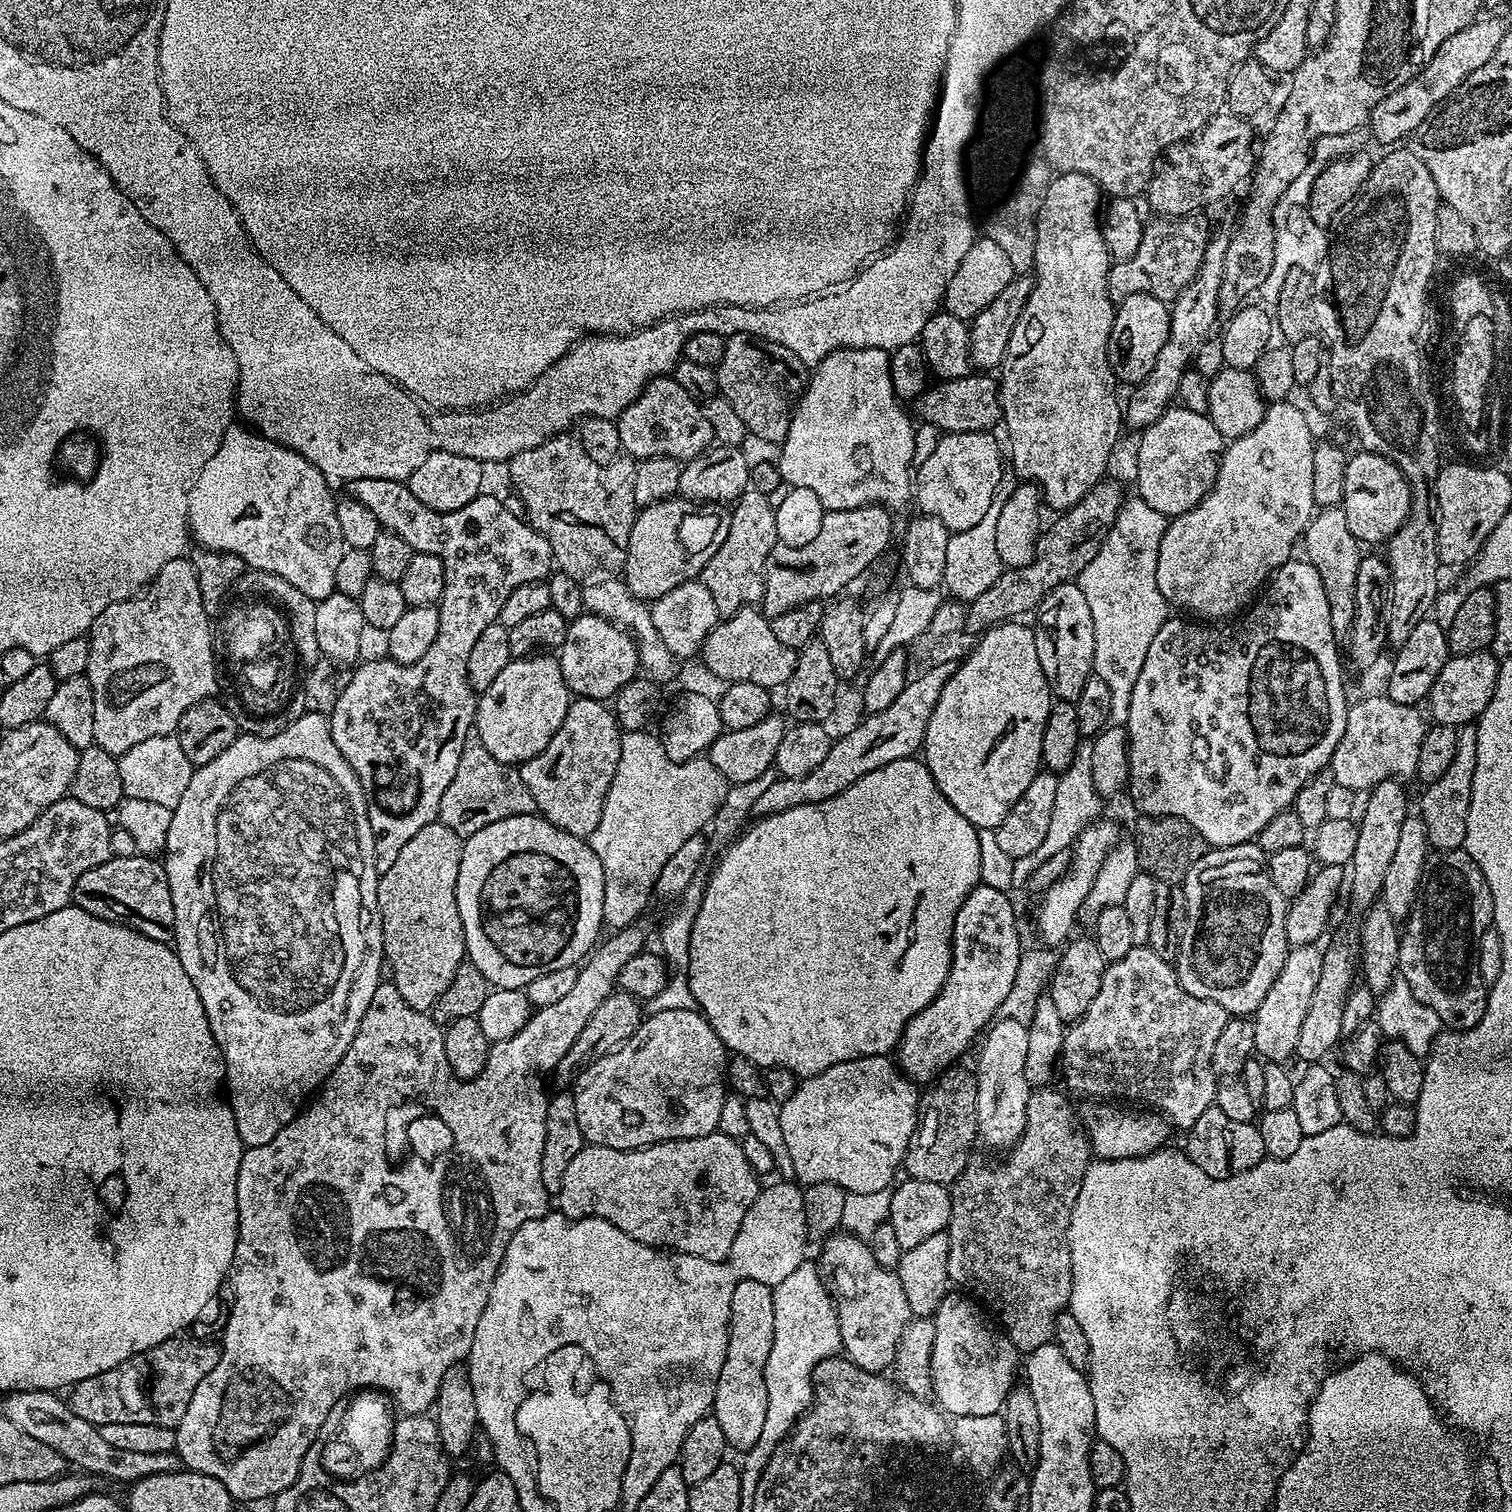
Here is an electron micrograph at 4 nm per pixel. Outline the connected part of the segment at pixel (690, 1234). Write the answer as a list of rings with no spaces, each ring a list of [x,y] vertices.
[[[718,1130],[698,1138],[667,1140],[661,1144],[651,1144],[649,1148],[618,1150],[610,1146],[588,1144],[578,1154],[574,1154],[570,1166],[566,1166],[566,1174],[562,1174],[562,1190],[558,1197],[558,1203],[560,1203],[558,1204],[558,1211],[568,1217],[569,1220],[581,1220],[591,1216],[602,1218],[606,1222],[618,1226],[618,1230],[622,1230],[622,1234],[630,1234],[630,1238],[634,1238],[643,1244],[649,1244],[652,1248],[675,1250],[682,1254],[694,1254],[698,1258],[718,1262],[728,1258],[730,1250],[734,1246],[734,1238],[738,1238],[738,1226],[742,1226],[742,1218],[746,1218],[746,1210],[750,1210],[750,1206],[754,1206],[754,1198],[758,1198],[761,1187],[762,1184],[756,1175],[756,1171],[750,1166],[750,1162],[746,1162],[746,1154],[742,1154],[740,1141],[730,1138]]]

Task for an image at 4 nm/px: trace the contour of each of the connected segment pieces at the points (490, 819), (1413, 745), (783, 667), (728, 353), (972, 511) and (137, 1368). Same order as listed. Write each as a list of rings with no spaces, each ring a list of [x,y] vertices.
[[[475,730],[466,734],[466,742],[462,742],[462,758],[458,758],[458,770],[454,770],[454,778],[450,778],[450,786],[446,786],[446,794],[442,794],[439,823],[450,826],[454,834],[467,838],[478,834],[482,826],[490,826],[494,822],[502,822],[515,816],[530,816],[536,812],[534,797],[526,790],[526,782],[522,782],[519,767],[498,762],[486,746],[482,746],[482,738],[478,738]]]
[[[1387,695],[1368,696],[1351,705],[1346,718],[1342,742],[1332,755],[1330,770],[1337,784],[1357,794],[1367,793],[1378,782],[1416,776],[1418,754],[1422,751],[1424,735],[1430,724],[1425,713],[1411,704],[1399,704]]]
[[[749,606],[721,619],[704,639],[704,664],[723,682],[754,682],[769,690],[783,689],[794,674],[797,649],[778,642],[769,617],[759,607]]]
[[[734,334],[725,339],[722,358],[716,363],[714,375],[716,375],[716,384],[720,387],[719,395],[734,406],[735,413],[745,423],[747,435],[766,438],[778,445],[784,443],[786,434],[790,430],[792,413],[796,411],[797,403],[804,394],[810,375],[809,369],[800,361],[798,354],[790,354],[790,350],[769,340],[760,340],[757,336]]]
[[[991,431],[986,432],[949,432],[941,435],[934,454],[922,462],[920,468],[914,472],[914,500],[920,503],[921,513],[937,516],[947,526],[949,532],[958,533],[968,531],[987,514],[991,502],[1000,491],[1000,479],[1006,470],[1006,456],[1000,453],[1000,444],[992,437]]]
[[[192,1334],[171,1336],[166,1342],[126,1362],[118,1362],[94,1378],[86,1378],[72,1385],[67,1393],[67,1404],[83,1421],[97,1426],[110,1426],[110,1422],[146,1422],[150,1426],[175,1428],[182,1422],[182,1414],[190,1407],[190,1398],[198,1390],[198,1382],[214,1370],[220,1357],[221,1345],[208,1340],[195,1340]]]

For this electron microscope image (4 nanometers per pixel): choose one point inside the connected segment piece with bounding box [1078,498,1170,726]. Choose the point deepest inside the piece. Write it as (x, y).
(1120, 584)

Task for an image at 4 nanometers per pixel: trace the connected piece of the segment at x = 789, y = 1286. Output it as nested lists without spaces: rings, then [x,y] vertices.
[[[805,1262],[794,1270],[783,1282],[772,1290],[774,1298],[774,1346],[770,1346],[770,1358],[766,1358],[766,1422],[762,1434],[749,1452],[743,1453],[740,1481],[741,1509],[751,1510],[754,1506],[754,1490],[760,1481],[766,1462],[776,1447],[787,1440],[796,1421],[812,1406],[814,1387],[813,1372],[822,1361],[841,1351],[840,1326],[836,1313],[836,1301],[829,1285],[820,1281],[822,1272],[815,1263]]]

